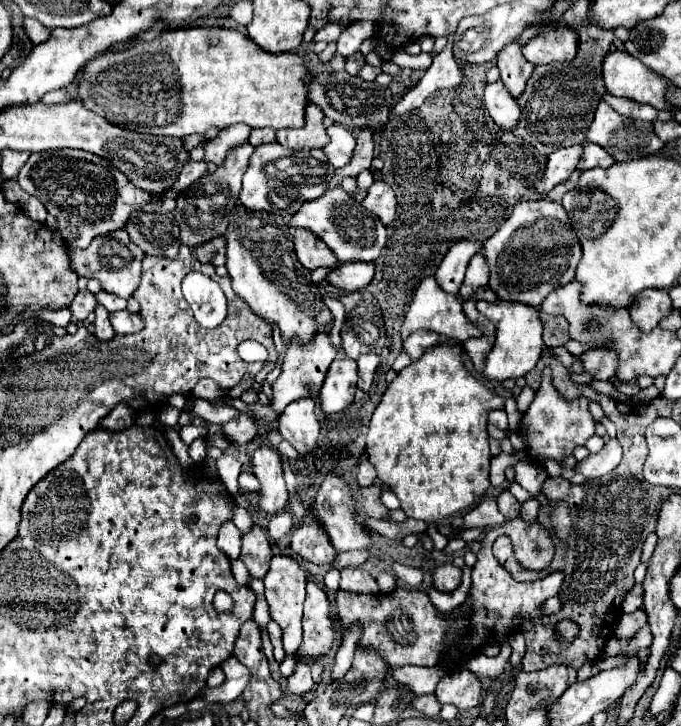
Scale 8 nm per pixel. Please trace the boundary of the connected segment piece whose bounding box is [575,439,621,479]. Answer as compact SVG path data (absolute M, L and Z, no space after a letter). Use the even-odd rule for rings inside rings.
M611 439L599 453L593 453L575 465L575 473L581 473L585 479L597 479L611 473L621 461L621 445Z

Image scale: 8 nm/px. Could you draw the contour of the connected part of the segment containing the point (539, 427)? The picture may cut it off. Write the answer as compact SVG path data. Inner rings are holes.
M545 367L543 369L543 379L541 379L541 387L535 393L535 399L531 401L529 409L525 411L521 429L523 429L523 441L525 447L529 451L529 455L535 459L535 455L539 453L539 437L543 437L543 463L547 457L553 457L557 461L561 461L565 455L573 453L575 445L583 445L591 435L595 435L595 421L587 409L589 401L585 397L579 399L565 399L561 393L557 393L557 389L553 387L553 375L551 369ZM529 429L529 433L525 433Z

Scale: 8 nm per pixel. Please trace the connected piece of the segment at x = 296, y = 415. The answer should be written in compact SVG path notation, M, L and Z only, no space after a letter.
M307 397L287 405L277 421L277 431L299 453L311 453L317 445L317 437L321 431L315 401L309 401Z

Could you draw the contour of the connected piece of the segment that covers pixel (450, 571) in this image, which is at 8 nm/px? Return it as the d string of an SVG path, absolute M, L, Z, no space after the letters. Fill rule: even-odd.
M451 563L437 565L435 571L433 571L433 587L437 591L451 593L451 591L455 591L461 585L461 575L463 575L461 569L453 567Z

